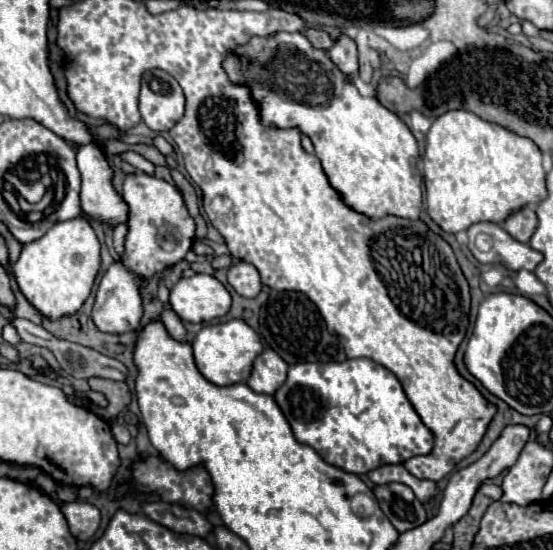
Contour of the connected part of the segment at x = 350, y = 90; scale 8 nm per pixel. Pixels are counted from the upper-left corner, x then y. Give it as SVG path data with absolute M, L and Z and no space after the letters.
M281 32L269 38L251 38L247 44L229 50L223 62L229 82L251 88L251 98L261 110L261 122L275 128L299 128L311 138L315 154L321 160L331 186L343 196L345 204L369 216L383 218L387 214L401 218L419 218L421 212L421 174L417 170L417 140L405 122L377 98L361 96L349 76L345 76L329 58L327 50L317 50L301 32Z

